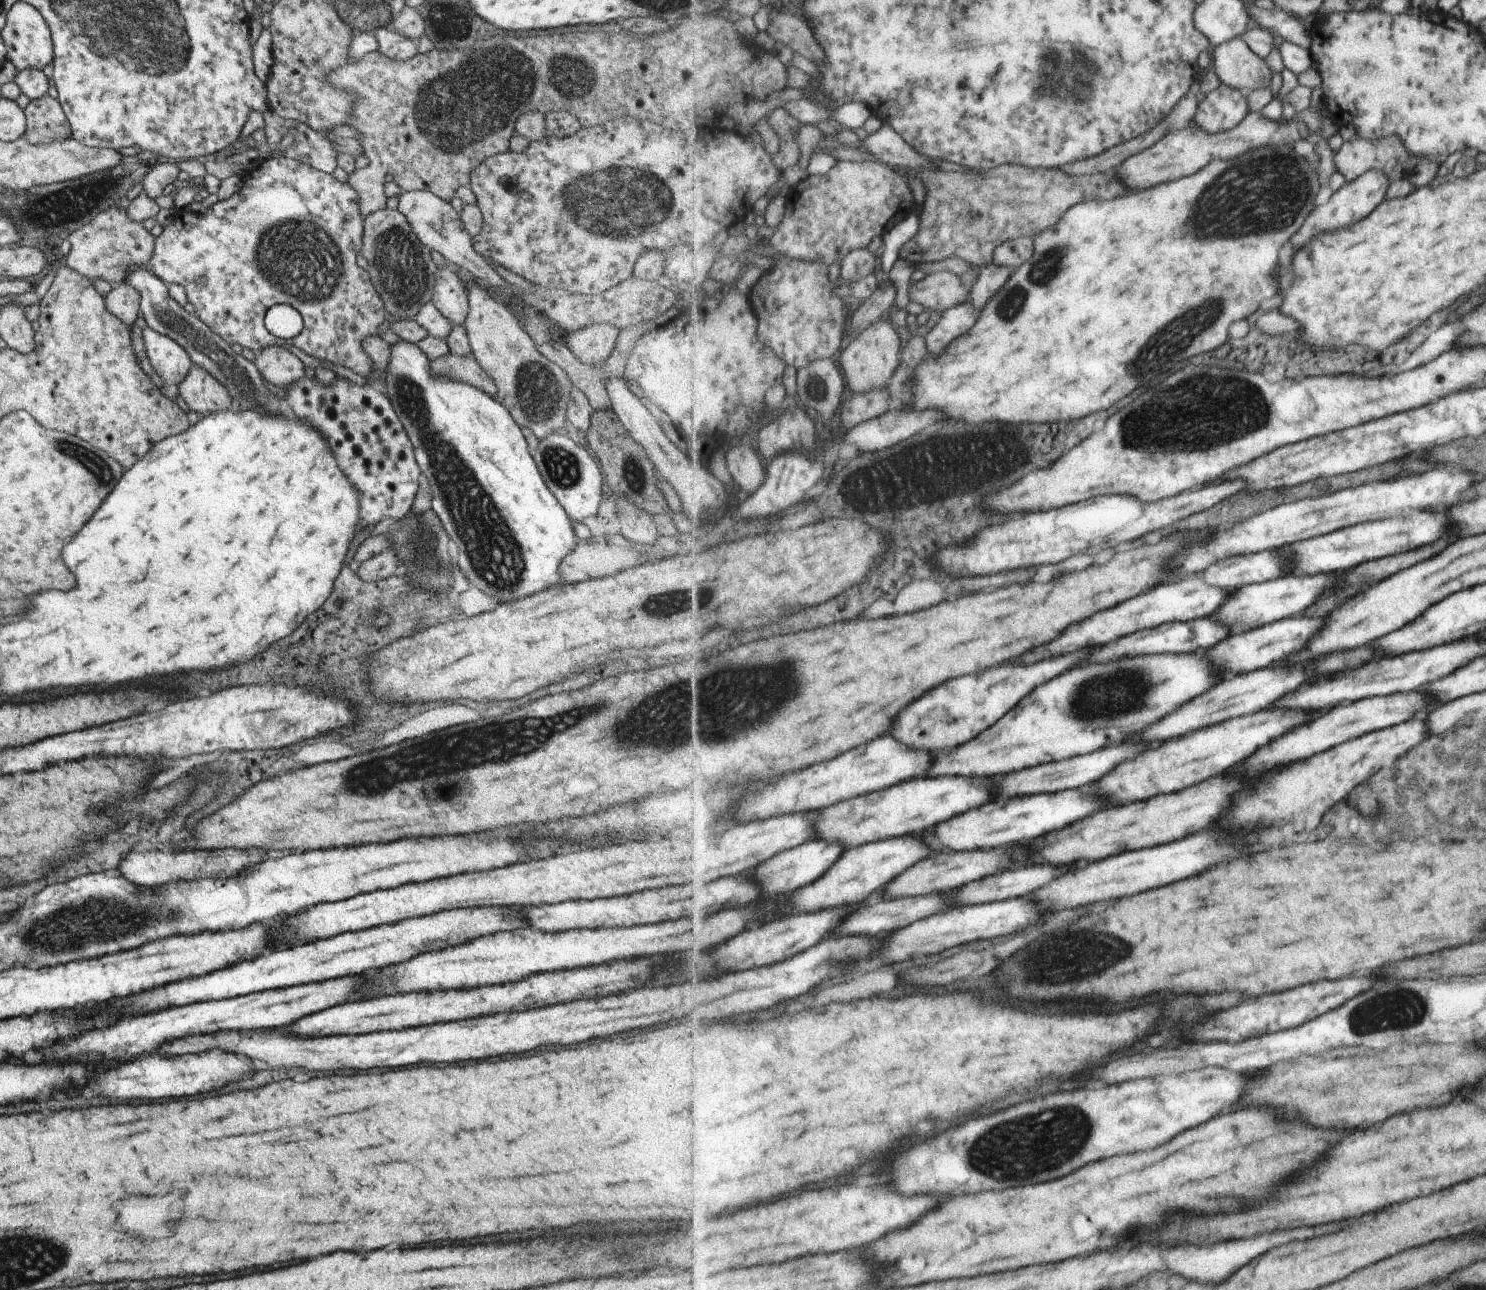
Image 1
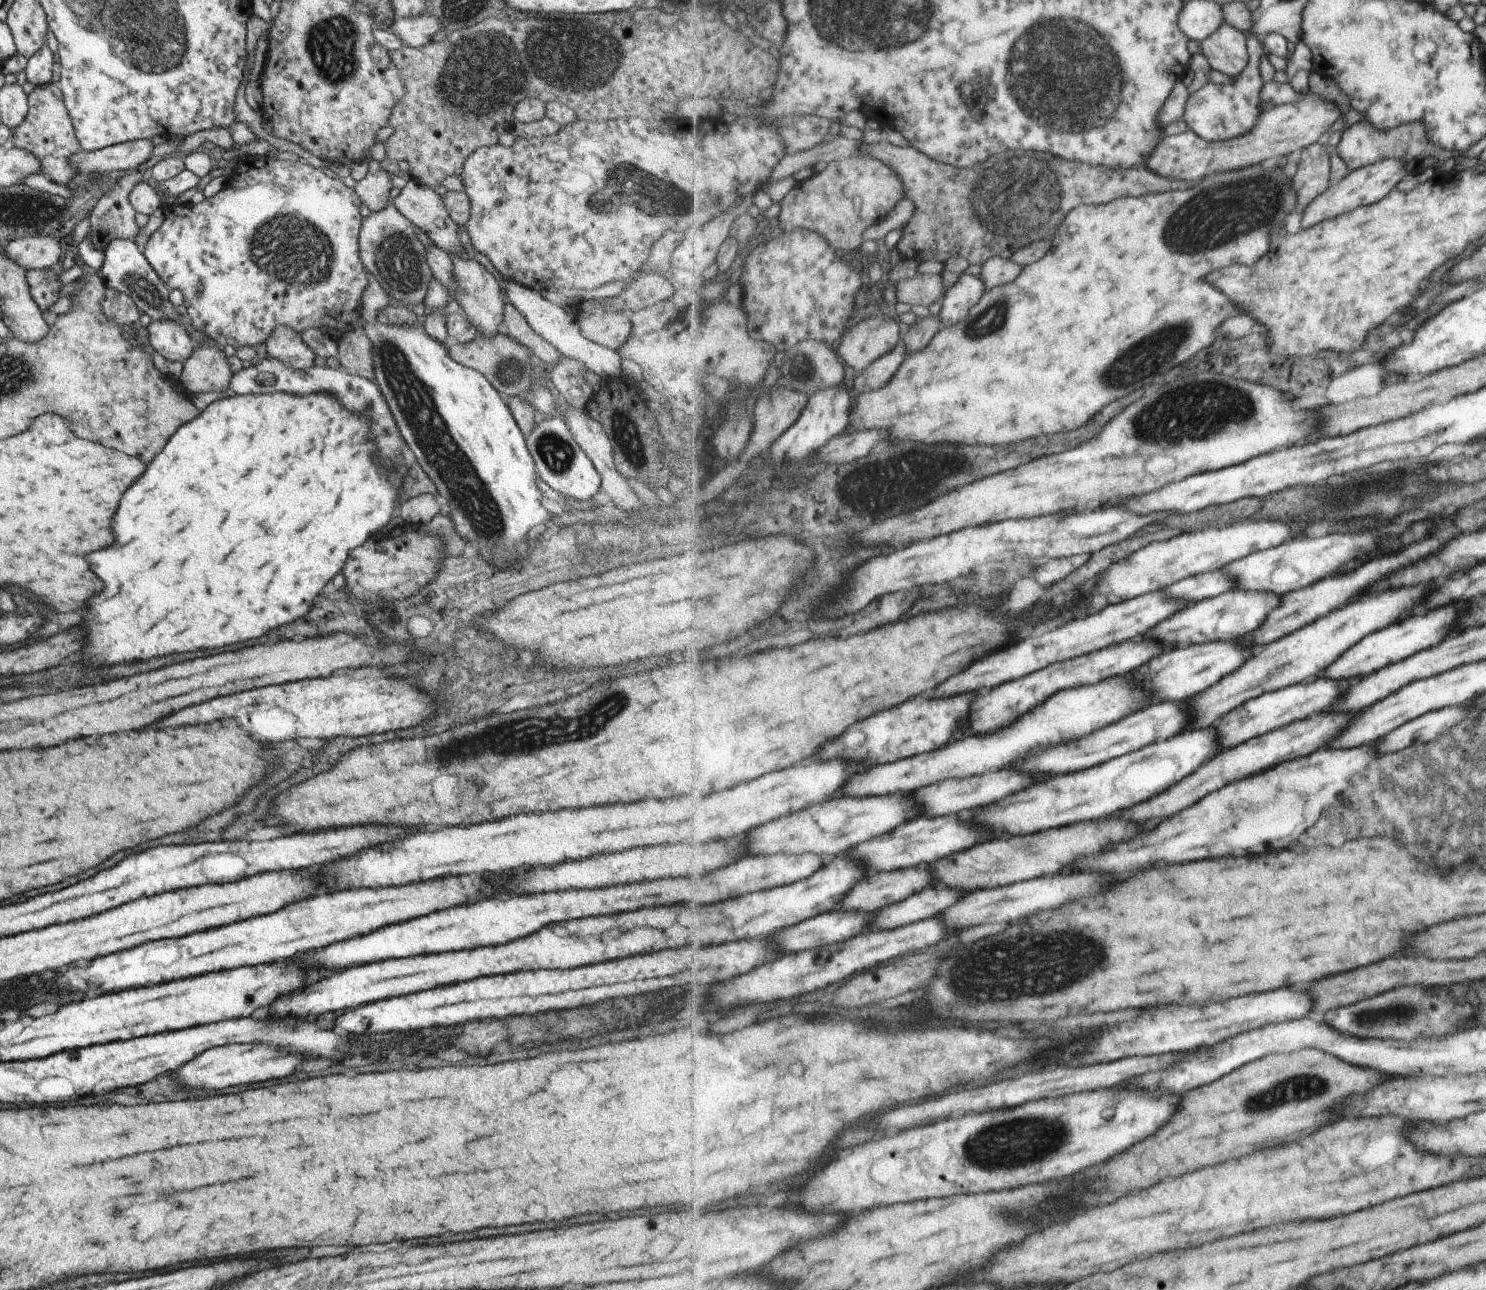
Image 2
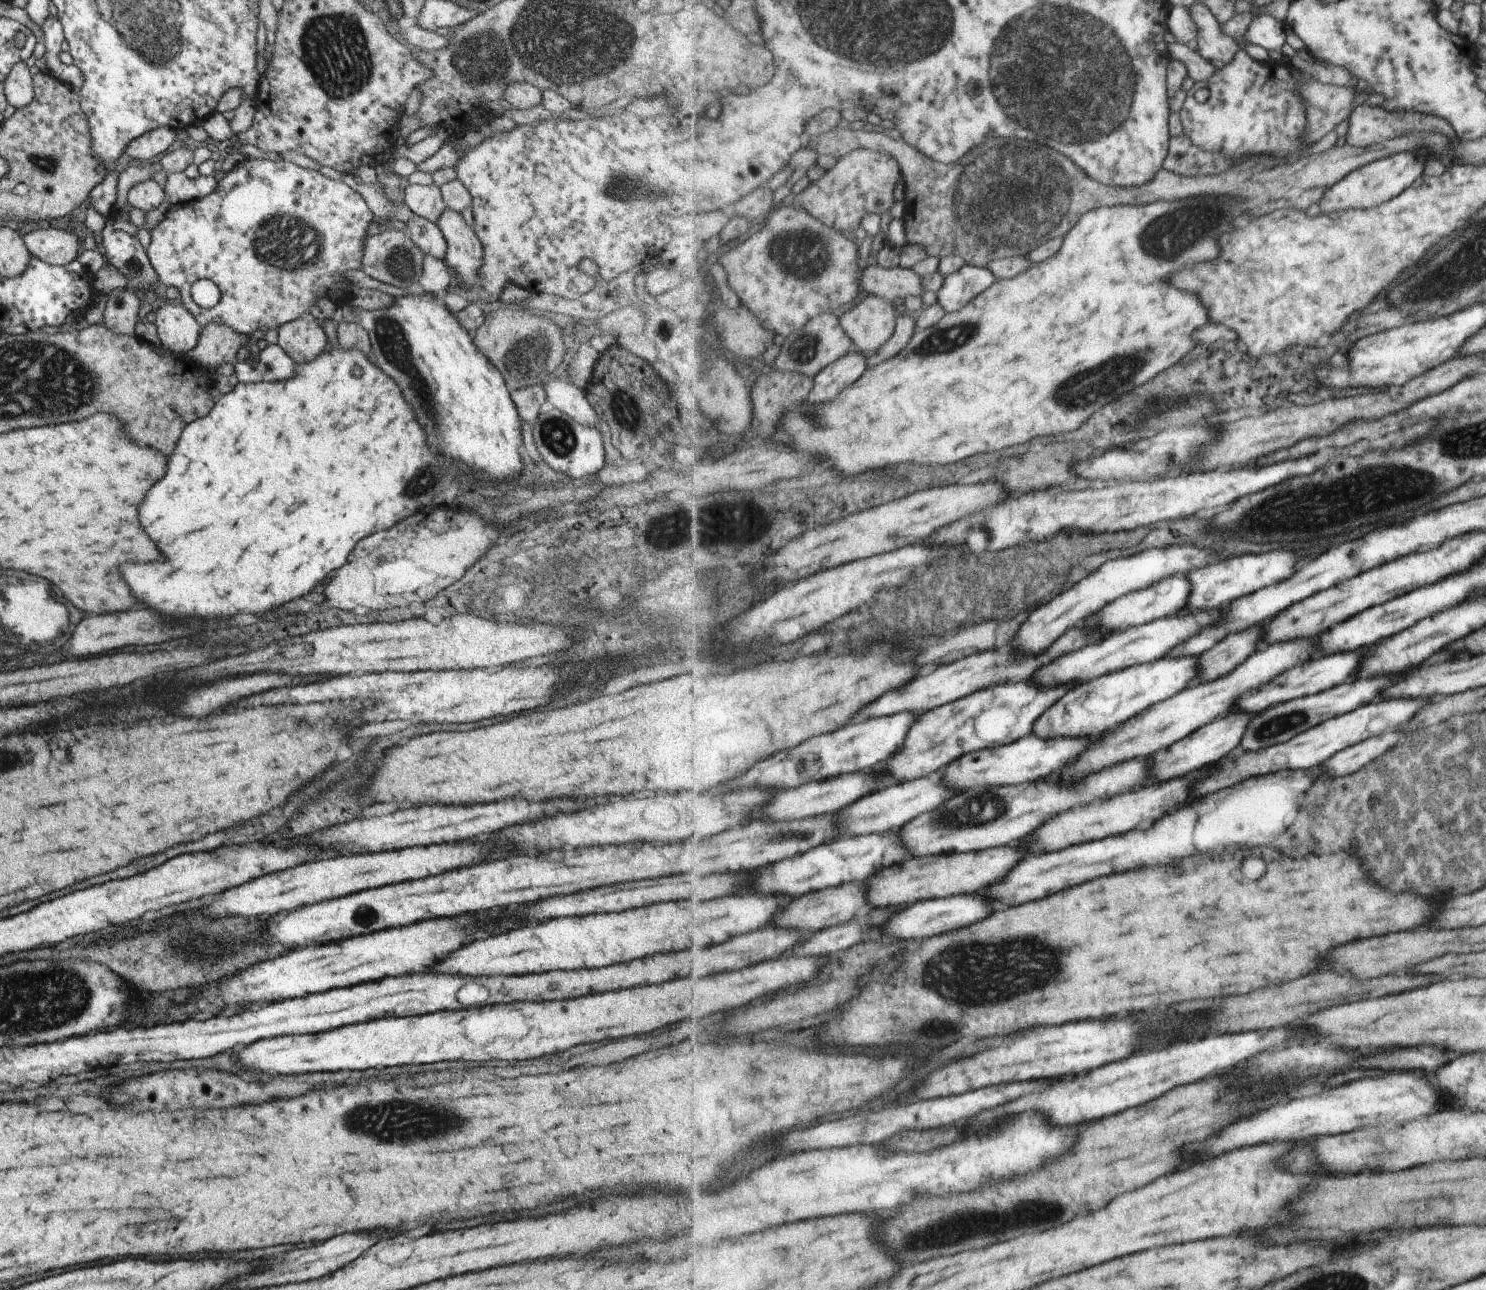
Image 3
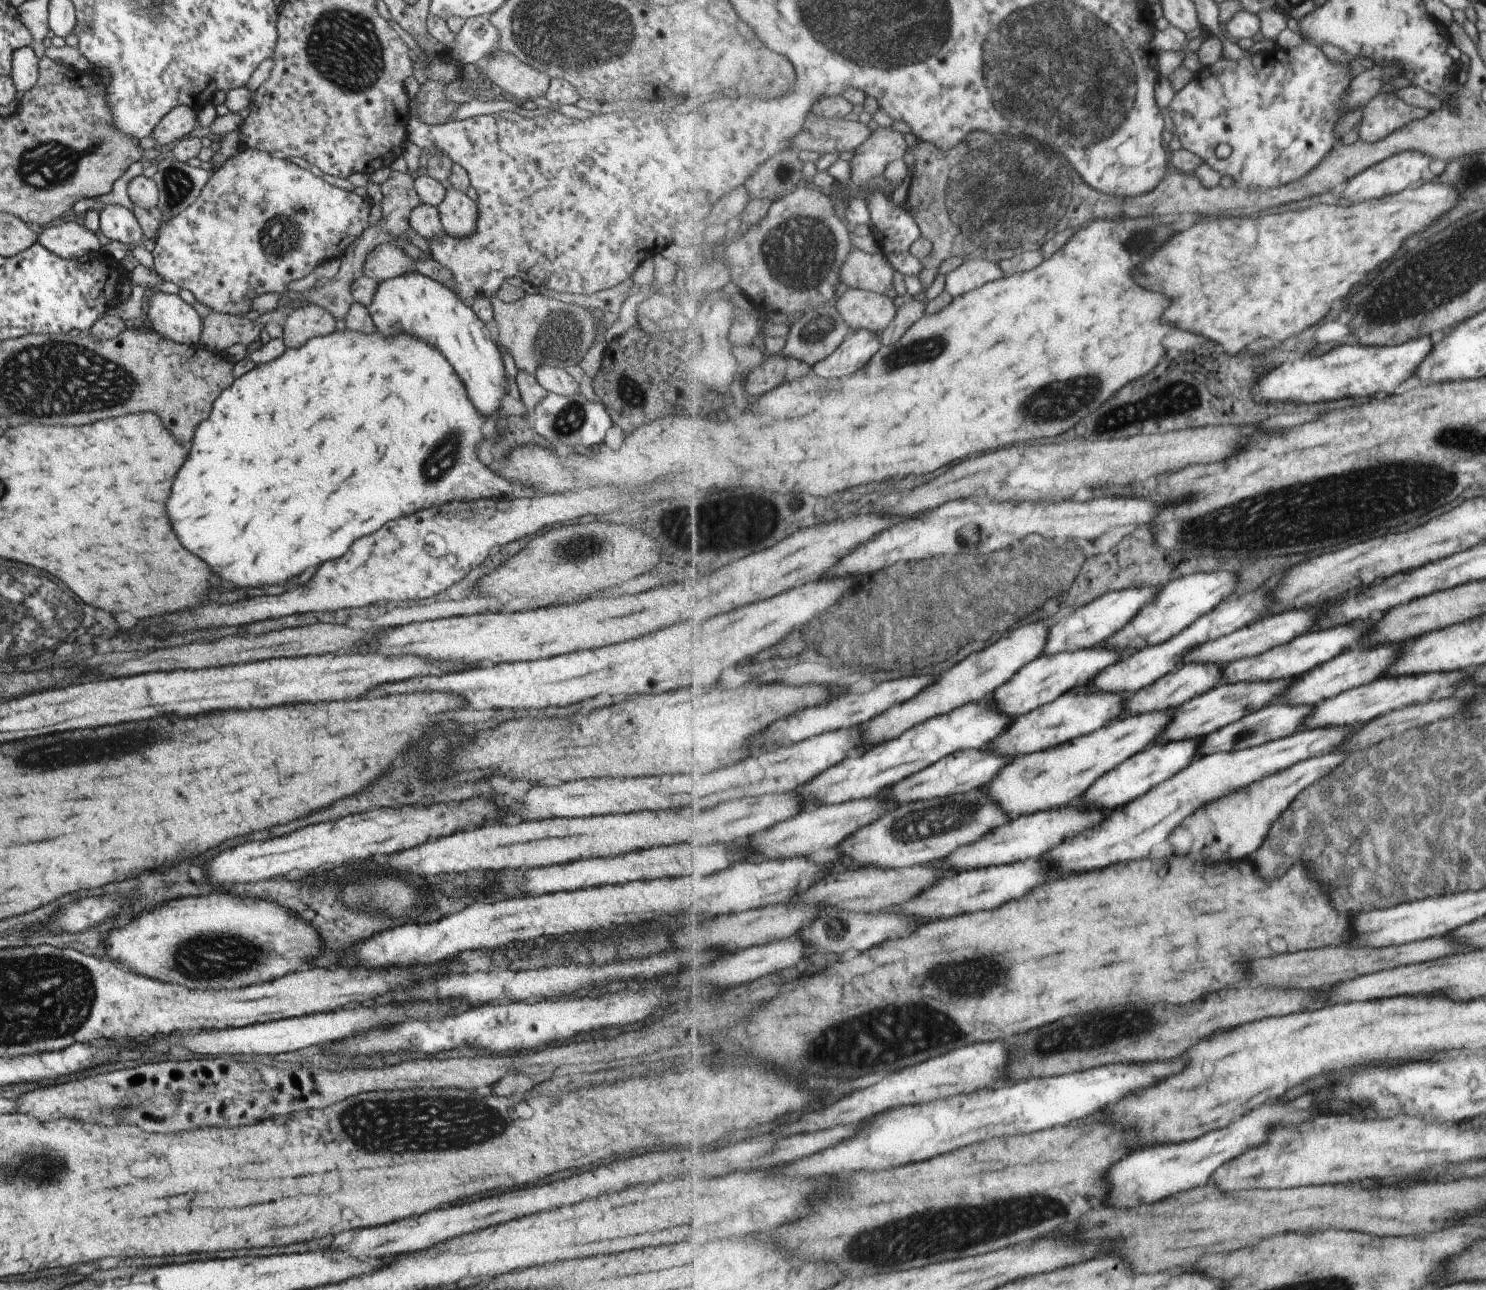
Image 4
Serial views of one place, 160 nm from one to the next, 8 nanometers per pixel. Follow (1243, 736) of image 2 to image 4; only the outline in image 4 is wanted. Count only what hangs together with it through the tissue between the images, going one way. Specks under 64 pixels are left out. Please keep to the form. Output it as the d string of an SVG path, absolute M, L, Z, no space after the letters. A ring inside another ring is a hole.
M1200 740L1179 741L1172 743L1157 743L1149 745L1144 751L1131 755L1124 763L1121 763L1113 772L1106 772L1092 784L1083 794L1083 806L1093 810L1113 810L1119 806L1129 804L1131 800L1147 794L1154 786L1163 781L1172 779L1180 770L1189 766L1200 754Z

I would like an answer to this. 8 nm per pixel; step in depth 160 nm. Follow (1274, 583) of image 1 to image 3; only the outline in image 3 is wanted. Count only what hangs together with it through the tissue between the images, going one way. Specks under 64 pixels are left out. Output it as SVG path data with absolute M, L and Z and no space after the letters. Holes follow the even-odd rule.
M1222 610L1201 611L1196 615L1185 615L1184 617L1169 616L1144 625L1133 626L1121 632L1111 633L1104 640L1093 641L1082 649L1065 653L1064 656L1052 660L1048 665L1043 665L1035 671L1031 680L1033 680L1033 684L1037 684L1041 688L1056 689L1064 685L1079 686L1108 675L1110 672L1163 659L1170 650L1195 636L1202 628L1215 624Z

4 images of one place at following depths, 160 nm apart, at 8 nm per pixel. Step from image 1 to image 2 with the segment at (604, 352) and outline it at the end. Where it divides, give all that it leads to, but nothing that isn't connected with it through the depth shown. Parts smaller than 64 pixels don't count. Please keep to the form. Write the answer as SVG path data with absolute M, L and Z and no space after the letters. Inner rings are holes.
M621 311L601 312L577 318L580 333L591 342L615 350L630 336L629 316Z

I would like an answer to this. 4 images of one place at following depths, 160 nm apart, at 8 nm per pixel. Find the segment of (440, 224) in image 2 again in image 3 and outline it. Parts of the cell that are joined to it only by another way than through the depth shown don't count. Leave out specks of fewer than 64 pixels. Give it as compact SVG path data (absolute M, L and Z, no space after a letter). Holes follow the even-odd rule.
M435 183L429 185L410 184L402 190L403 205L414 215L422 216L436 224L444 205L440 187Z

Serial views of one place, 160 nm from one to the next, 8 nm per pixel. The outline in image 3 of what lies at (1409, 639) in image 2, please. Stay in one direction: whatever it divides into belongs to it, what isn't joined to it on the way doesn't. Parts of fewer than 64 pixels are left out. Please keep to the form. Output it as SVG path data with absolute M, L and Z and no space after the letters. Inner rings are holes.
M1347 652L1347 654L1335 654L1335 656L1319 658L1319 660L1313 660L1313 662L1309 660L1305 664L1297 665L1285 671L1285 674L1281 673L1276 679L1271 680L1271 682L1261 685L1256 691L1248 692L1247 695L1243 695L1240 699L1237 699L1231 712L1248 713L1249 715L1262 713L1266 708L1273 705L1314 695L1327 690L1327 688L1343 684L1345 680L1349 680L1353 676L1353 670L1359 664L1359 658L1361 658L1359 652Z

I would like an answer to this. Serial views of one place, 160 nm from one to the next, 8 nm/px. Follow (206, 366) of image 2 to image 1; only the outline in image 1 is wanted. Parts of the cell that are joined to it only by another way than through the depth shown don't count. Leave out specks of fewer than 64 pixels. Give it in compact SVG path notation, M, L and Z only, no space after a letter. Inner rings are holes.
M193 364L178 382L178 395L199 417L234 407L227 389L204 368Z

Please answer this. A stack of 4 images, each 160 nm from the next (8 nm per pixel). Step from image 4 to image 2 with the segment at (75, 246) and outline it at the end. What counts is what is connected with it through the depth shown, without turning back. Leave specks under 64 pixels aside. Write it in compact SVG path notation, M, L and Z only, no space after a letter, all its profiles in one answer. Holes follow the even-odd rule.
M29 236L2 244L3 253L24 271L49 269L61 257L61 242L51 236Z

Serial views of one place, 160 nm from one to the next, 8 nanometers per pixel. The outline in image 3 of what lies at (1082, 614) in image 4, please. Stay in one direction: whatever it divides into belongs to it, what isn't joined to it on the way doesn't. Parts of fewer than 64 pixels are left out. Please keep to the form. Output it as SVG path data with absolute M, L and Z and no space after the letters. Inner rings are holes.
M1171 575L1170 577L1158 580L1150 587L1145 587L1135 592L1130 592L1120 596L1112 603L1106 604L1101 610L1094 612L1081 626L1094 629L1099 633L1114 633L1127 630L1133 626L1144 625L1157 619L1177 615L1178 612L1186 607L1190 592L1192 591L1191 582L1187 575Z

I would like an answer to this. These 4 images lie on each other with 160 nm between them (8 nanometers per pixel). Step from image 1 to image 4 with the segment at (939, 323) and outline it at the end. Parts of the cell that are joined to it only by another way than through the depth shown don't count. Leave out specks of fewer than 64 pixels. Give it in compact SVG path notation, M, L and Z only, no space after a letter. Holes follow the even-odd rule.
M991 259L966 260L957 270L946 276L946 289L955 298L1005 276L1005 271L998 261Z

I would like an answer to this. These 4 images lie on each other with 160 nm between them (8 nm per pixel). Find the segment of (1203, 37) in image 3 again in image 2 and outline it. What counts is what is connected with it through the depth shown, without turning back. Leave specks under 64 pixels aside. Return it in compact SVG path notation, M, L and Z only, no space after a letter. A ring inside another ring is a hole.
M1225 22L1200 43L1202 52L1213 69L1224 72L1230 77L1240 75L1248 68L1248 34Z

